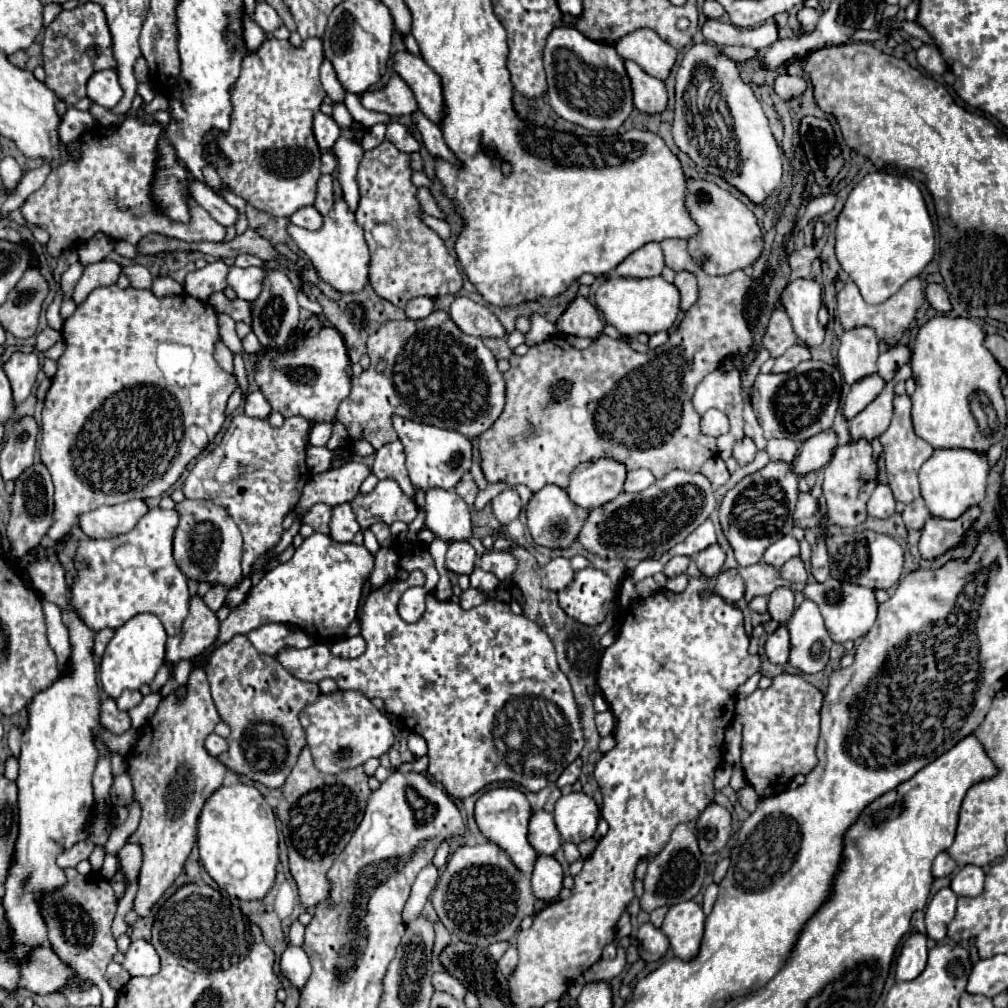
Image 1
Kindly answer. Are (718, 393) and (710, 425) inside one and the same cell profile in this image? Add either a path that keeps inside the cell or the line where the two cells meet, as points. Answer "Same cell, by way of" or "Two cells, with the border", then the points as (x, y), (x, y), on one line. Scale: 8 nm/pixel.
Two cells, with the border (701, 416), (704, 415), (704, 413), (707, 413), (711, 408), (719, 409), (721, 412), (724, 412), (728, 416), (730, 430)

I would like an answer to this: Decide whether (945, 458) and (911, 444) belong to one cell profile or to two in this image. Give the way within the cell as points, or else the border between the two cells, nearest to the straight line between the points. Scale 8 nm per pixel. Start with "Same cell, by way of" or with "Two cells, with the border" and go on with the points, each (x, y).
Two cells, with the border (921, 496), (920, 484), (918, 481), (918, 473), (920, 467), (924, 464), (924, 461), (927, 461), (932, 456), (932, 453), (934, 453), (935, 450)

